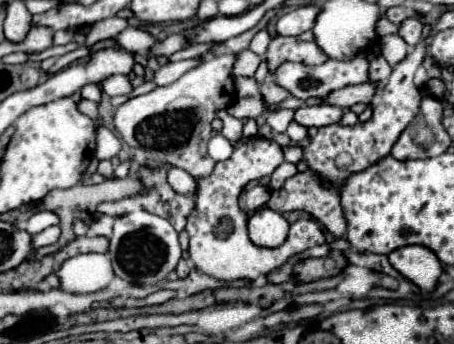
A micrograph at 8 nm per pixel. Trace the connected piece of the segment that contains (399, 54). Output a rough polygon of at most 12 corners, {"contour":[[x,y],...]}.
{"contour":[[399,34],[381,38],[381,54],[395,66],[409,46]]}

